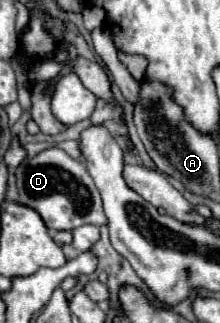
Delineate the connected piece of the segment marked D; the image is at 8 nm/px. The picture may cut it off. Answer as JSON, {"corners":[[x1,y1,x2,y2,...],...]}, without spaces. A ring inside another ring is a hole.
{"corners":[[46,149,34,159,22,161,16,169,16,177,20,203,36,209,48,229,72,231,88,223,98,227,106,223,102,199,96,191,96,185,92,183,92,177,88,175,88,169,80,161,68,157,62,149]]}

